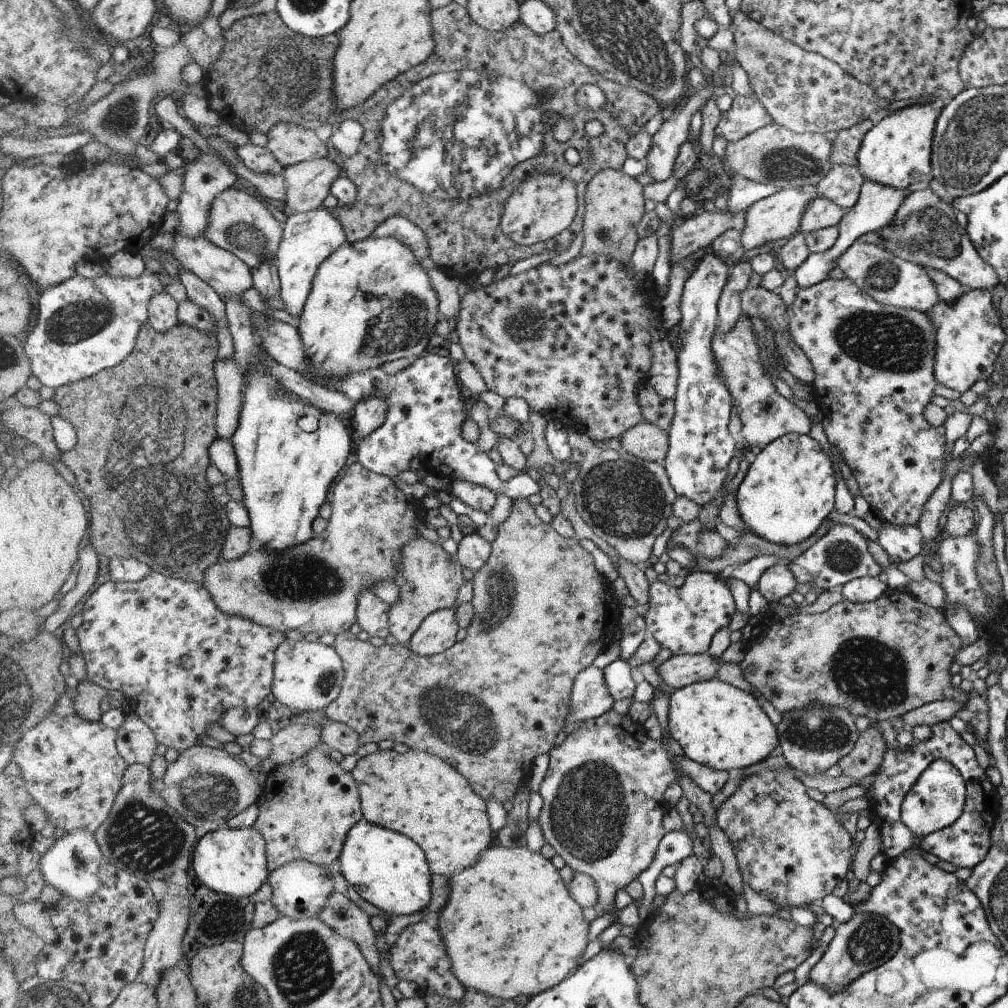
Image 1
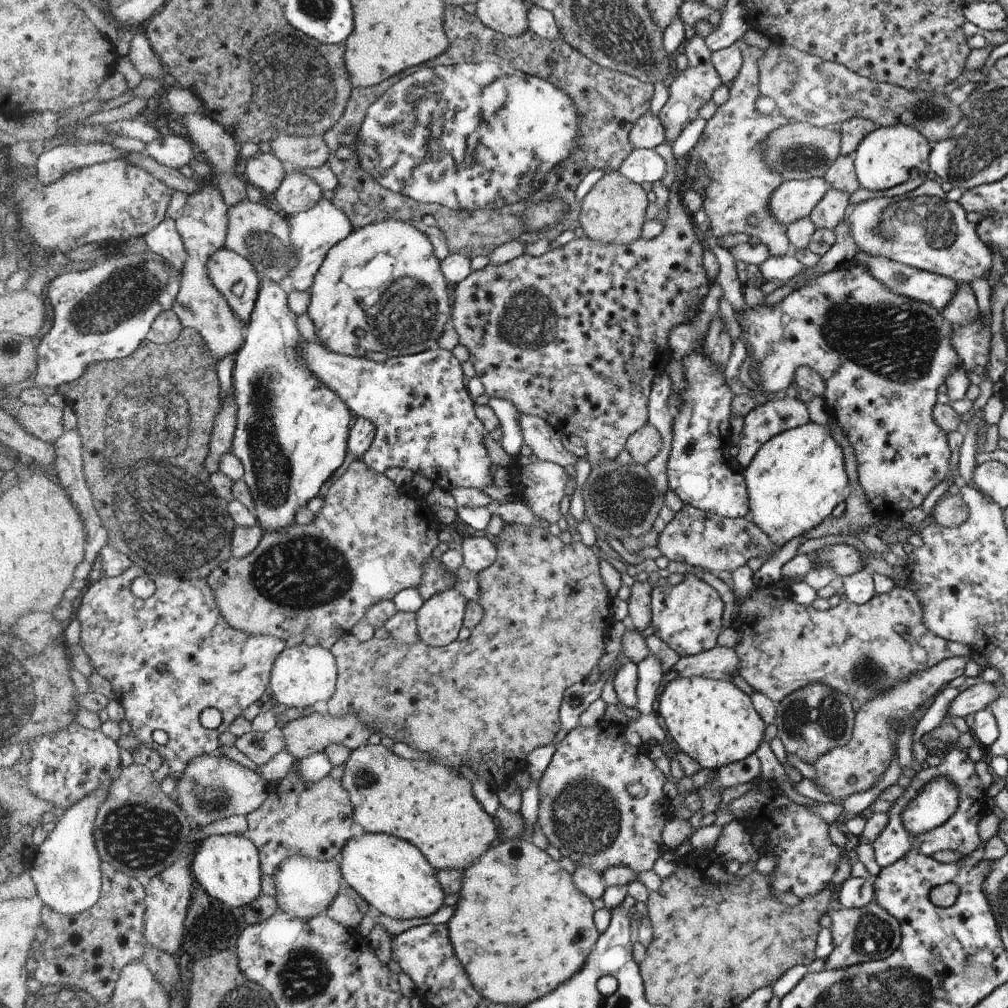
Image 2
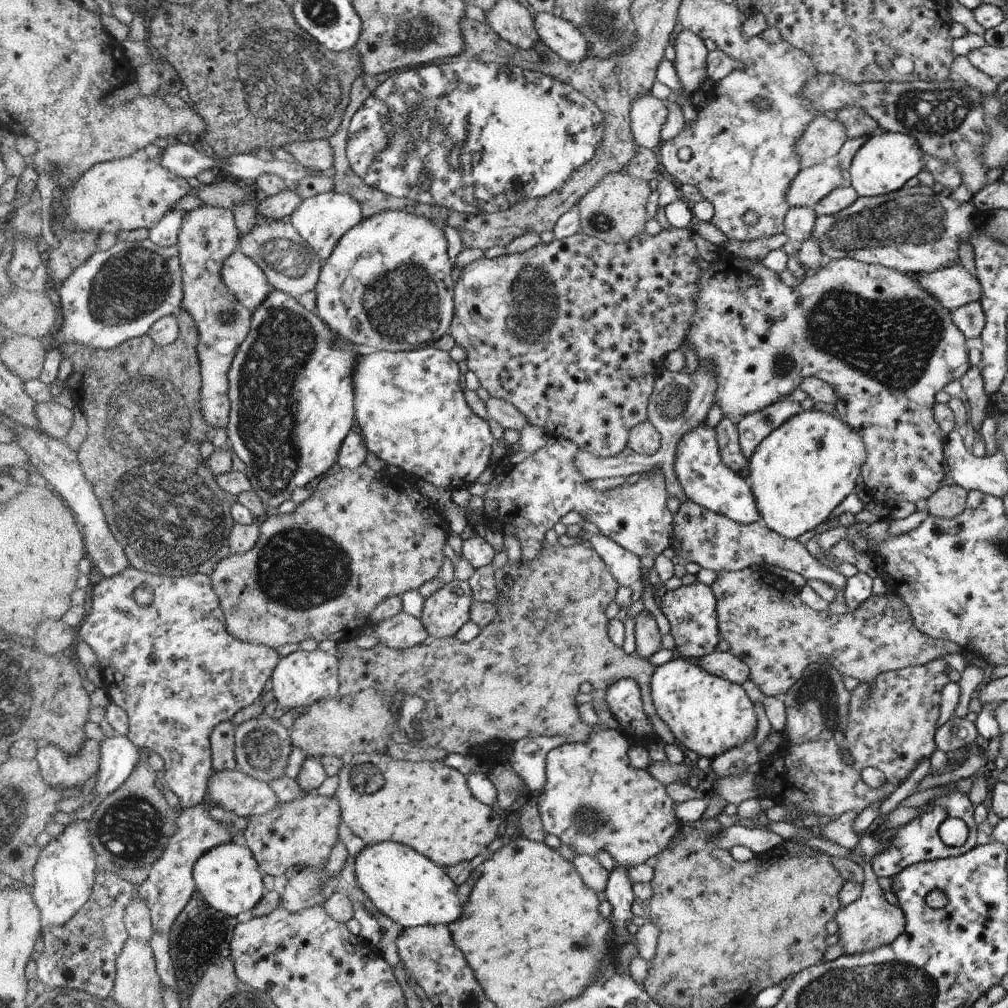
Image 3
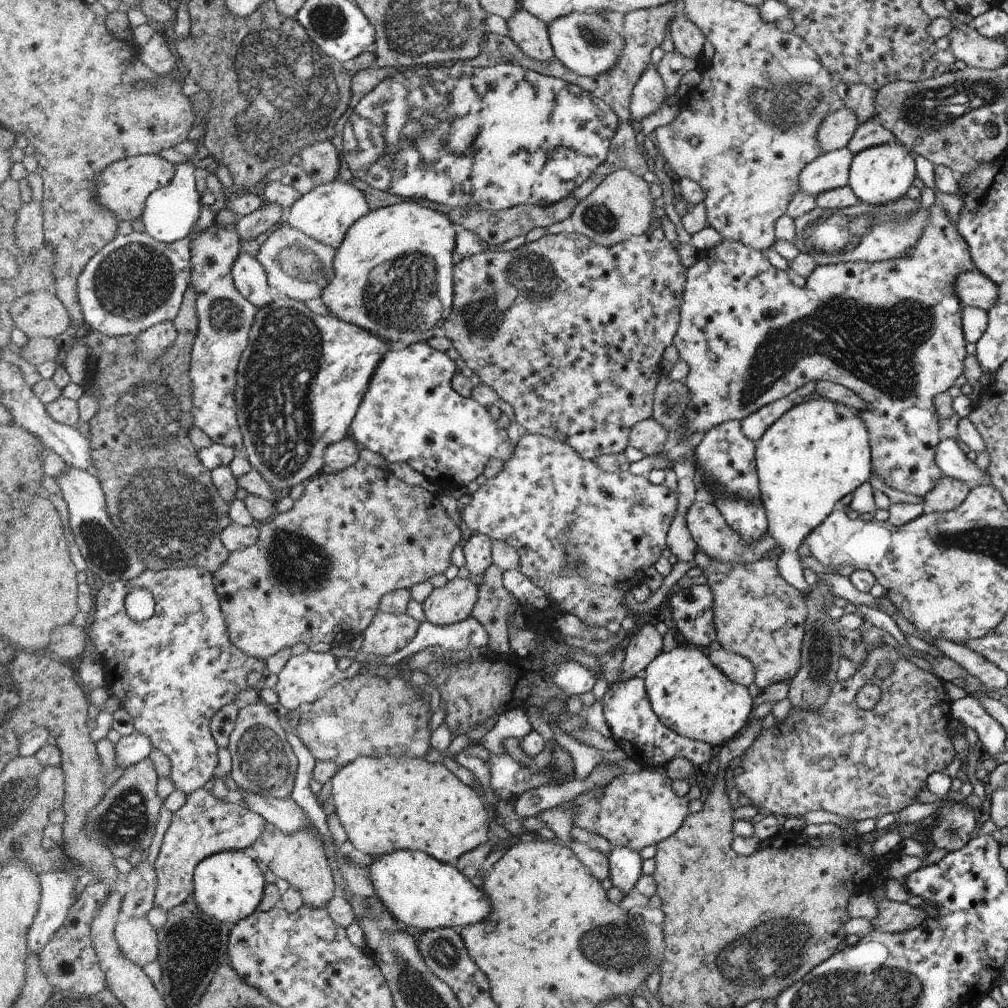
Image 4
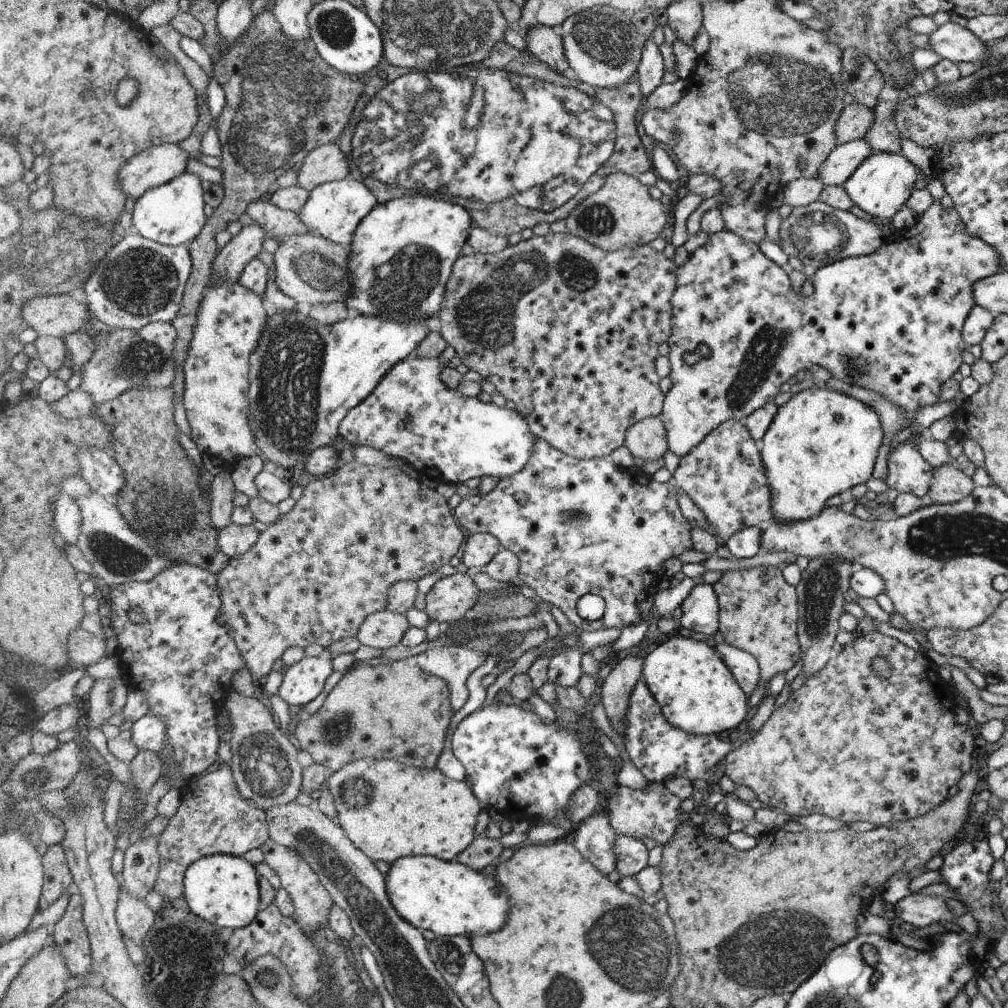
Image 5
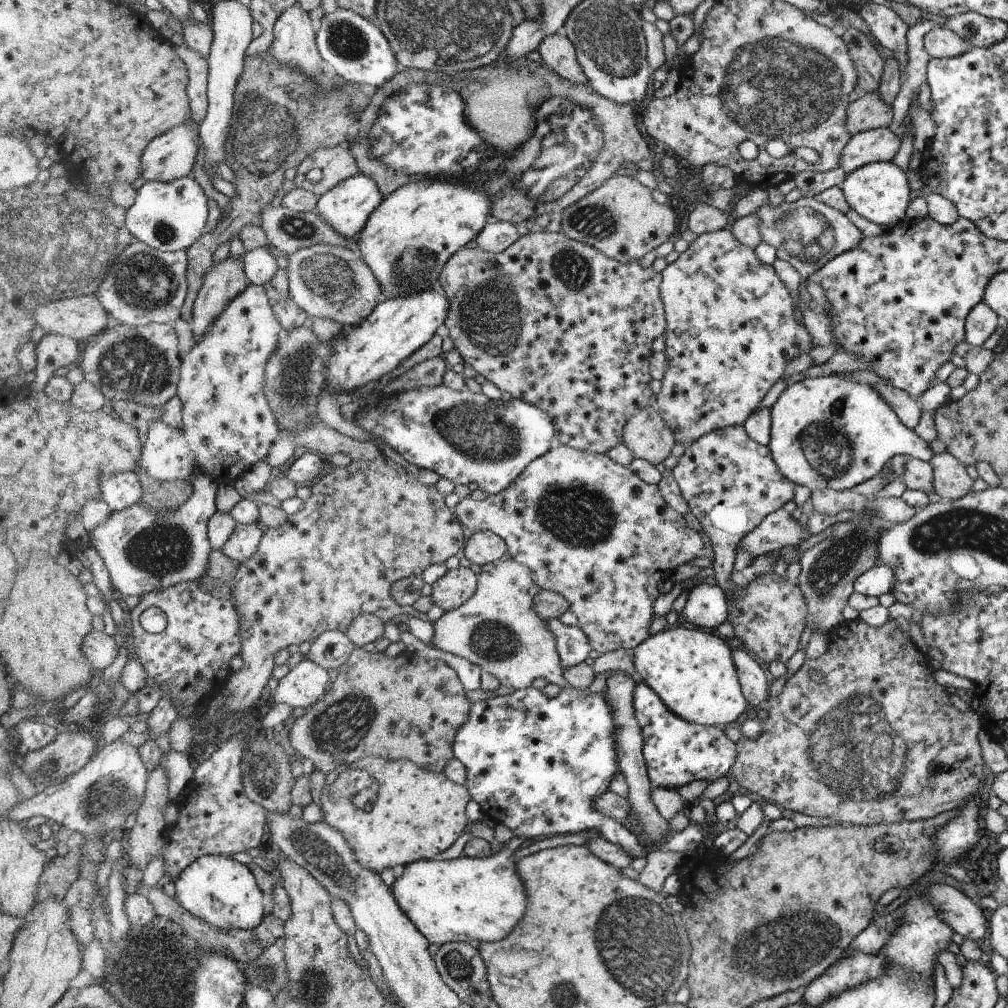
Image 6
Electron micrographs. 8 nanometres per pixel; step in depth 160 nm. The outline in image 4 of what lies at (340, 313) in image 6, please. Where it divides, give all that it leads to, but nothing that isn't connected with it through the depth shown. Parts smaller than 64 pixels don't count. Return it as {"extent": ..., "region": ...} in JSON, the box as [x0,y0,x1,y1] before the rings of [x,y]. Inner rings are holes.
{"extent":[255,222,336,303],"region":[[[286,222],[279,223],[268,233],[268,238],[260,245],[255,257],[264,267],[270,287],[276,288],[286,297],[305,303],[322,294],[328,286],[336,254],[336,248],[318,242]]]}

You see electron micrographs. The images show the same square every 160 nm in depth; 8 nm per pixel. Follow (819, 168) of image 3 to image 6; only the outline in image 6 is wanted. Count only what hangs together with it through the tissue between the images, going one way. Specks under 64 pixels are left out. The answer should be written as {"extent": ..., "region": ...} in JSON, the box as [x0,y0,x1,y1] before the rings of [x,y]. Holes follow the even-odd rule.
{"extent":[838,128,900,174],"region":[[[875,128],[852,135],[842,152],[838,168],[848,174],[873,162],[892,161],[900,142],[889,128]]]}

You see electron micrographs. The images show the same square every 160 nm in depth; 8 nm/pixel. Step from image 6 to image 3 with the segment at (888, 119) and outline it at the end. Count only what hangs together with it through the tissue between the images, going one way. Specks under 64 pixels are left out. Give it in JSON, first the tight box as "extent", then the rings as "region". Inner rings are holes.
{"extent":[794,114,847,170],"region":[[[824,114],[816,115],[794,144],[795,152],[802,159],[801,170],[836,156],[847,140],[846,126],[838,119],[829,120]]]}

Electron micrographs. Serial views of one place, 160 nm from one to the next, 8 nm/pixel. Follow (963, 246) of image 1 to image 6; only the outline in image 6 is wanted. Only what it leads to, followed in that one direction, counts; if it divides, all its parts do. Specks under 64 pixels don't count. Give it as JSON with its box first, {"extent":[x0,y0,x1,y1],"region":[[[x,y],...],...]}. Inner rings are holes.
{"extent":[755,196,864,280],"region":[[[801,196],[794,202],[783,202],[777,208],[771,208],[768,203],[755,213],[762,221],[759,231],[761,240],[776,248],[778,258],[790,262],[800,273],[802,280],[806,280],[810,275],[817,276],[818,271],[827,262],[856,248],[864,238],[863,232],[845,213],[816,200],[815,197]]]}

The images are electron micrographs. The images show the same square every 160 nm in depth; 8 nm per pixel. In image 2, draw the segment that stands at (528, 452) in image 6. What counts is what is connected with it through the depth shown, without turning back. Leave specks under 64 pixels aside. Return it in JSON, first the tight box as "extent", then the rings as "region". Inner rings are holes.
{"extent":[299,341,492,491],"region":[[[306,341],[303,349],[299,350],[299,358],[310,367],[320,382],[331,388],[359,417],[369,418],[374,423],[374,440],[360,457],[373,471],[382,474],[388,468],[397,466],[410,469],[431,479],[434,486],[446,488],[448,491],[456,487],[483,490],[486,486],[492,486],[492,460],[482,444],[485,426],[478,415],[474,414],[474,402],[470,400],[464,386],[462,365],[452,351],[436,346],[421,353],[392,357],[386,362],[374,362],[366,357],[333,353],[320,343]]]}

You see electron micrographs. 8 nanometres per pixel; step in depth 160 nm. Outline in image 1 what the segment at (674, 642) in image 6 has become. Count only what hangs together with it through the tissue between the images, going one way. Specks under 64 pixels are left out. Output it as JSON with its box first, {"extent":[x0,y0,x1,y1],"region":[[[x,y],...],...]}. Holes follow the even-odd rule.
{"extent":[669,678,779,771],"region":[[[716,678],[672,692],[669,732],[684,754],[717,771],[742,770],[768,758],[778,747],[779,734],[750,692]]]}

